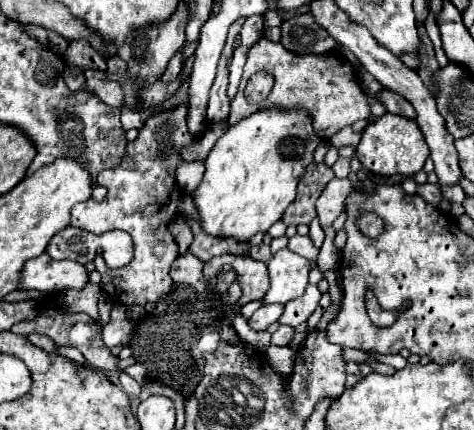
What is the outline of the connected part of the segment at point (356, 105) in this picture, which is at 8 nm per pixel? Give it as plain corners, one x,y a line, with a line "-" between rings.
261,37
249,51
247,63
243,69
241,85
237,95
231,101
229,111
229,123
235,125
237,121
249,117
255,113
255,107
249,105
243,97
243,89
249,81
249,77
257,71
267,71
273,75
275,85
271,90
271,96
259,109
307,109
307,113
313,119
313,129
319,139
331,139
337,131
341,131
347,125
353,125
359,119
371,119
371,111
367,105
367,99
355,79
353,67
345,59
345,65
339,61
339,57
327,53
327,55
293,55
291,51
283,49
281,43
273,43
265,37

